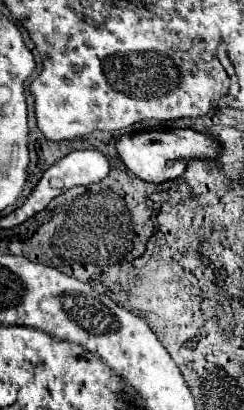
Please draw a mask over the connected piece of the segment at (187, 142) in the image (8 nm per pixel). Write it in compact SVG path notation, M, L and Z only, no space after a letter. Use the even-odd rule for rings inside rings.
M155 128L155 130L121 136L121 140L117 142L117 152L119 152L121 160L125 162L125 166L135 176L139 176L145 182L161 184L165 180L179 178L185 172L189 160L217 158L221 154L221 144L213 136L195 132L191 128L175 128L175 130L173 128Z

